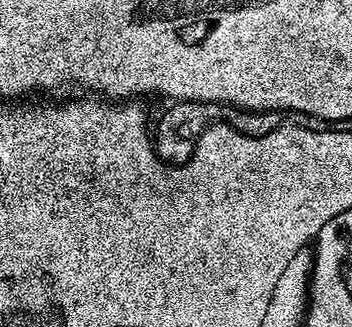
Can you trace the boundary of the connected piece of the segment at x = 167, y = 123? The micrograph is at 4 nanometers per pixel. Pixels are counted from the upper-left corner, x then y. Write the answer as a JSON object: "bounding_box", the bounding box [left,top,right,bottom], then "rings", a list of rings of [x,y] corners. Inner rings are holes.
{"bounding_box":[152,101,283,165],"rings":[[[175,101],[168,106],[170,109],[157,121],[157,129],[152,130],[153,147],[161,160],[169,165],[182,165],[189,161],[193,154],[193,145],[201,136],[201,132],[208,125],[215,125],[221,122],[235,127],[235,131],[243,131],[243,135],[262,137],[273,129],[278,129],[283,124],[283,117],[280,112],[255,113],[252,109],[235,109],[231,105],[217,105],[213,101]],[[185,141],[189,141],[185,145]]]}

